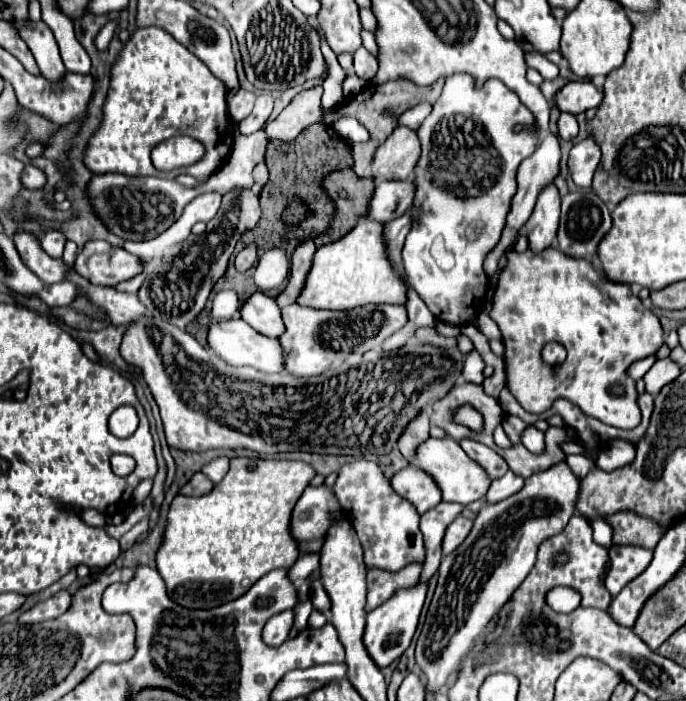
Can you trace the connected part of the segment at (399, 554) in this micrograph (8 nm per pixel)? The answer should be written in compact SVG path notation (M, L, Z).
M355 460L341 466L333 492L359 536L367 570L379 568L385 572L397 572L407 564L423 564L425 546L419 530L419 514L407 504L407 500L391 492L389 480L381 474L375 462Z

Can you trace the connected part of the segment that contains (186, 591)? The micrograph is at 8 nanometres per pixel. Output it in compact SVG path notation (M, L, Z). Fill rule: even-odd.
M233 458L227 476L209 494L199 498L177 494L169 506L163 542L155 556L157 572L167 584L169 598L191 610L217 608L219 604L243 596L267 572L277 568L291 568L299 558L297 542L291 540L287 530L291 508L313 476L313 468L305 462Z

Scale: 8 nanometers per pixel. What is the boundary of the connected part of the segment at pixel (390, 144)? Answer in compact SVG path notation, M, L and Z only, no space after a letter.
M395 128L377 148L371 162L371 178L413 180L413 166L421 154L421 144L411 128Z

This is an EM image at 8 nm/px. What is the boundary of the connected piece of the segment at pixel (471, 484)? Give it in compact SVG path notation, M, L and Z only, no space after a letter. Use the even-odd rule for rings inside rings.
M429 438L429 440L425 440L415 450L415 456L409 464L423 470L423 472L427 472L427 474L431 474L431 478L439 486L445 502L459 502L459 504L467 506L469 502L475 502L475 500L483 498L487 494L489 484L491 484L491 480L487 478L483 468L477 462L473 462L461 450L461 446L451 438L441 438L441 440L439 438Z

